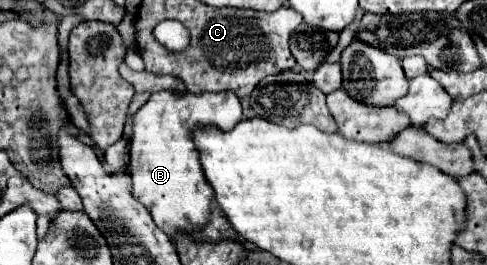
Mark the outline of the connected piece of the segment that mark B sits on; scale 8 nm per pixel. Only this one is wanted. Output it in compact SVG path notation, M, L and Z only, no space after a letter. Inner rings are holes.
M161 90L161 92L155 92L155 94L151 94L151 98L143 104L143 108L139 108L137 110L137 114L135 114L135 122L133 122L133 138L131 138L131 142L129 142L129 154L131 154L131 158L129 158L129 176L131 176L131 180L133 180L133 198L137 198L147 210L149 210L149 214L153 216L153 220L155 220L155 224L165 232L165 234L175 234L175 232L179 232L179 230L183 230L183 232L189 232L191 236L195 236L205 224L207 224L207 238L199 238L199 240L207 240L207 242L219 242L219 240L223 240L223 238L237 238L237 234L233 232L233 228L229 228L229 224L227 222L211 222L211 218L213 218L213 208L209 208L211 206L211 202L213 202L213 190L211 190L211 186L207 184L207 180L205 180L205 176L203 176L203 170L201 170L201 164L199 164L199 154L197 154L197 148L195 148L195 144L193 144L193 140L191 140L191 136L187 134L187 130L191 128L191 126L195 126L195 124L217 124L221 130L229 130L229 128L233 128L239 120L243 118L243 114L241 114L241 104L239 104L239 98L235 96L235 92L201 92L201 94L191 94L191 92L173 92L173 90Z

